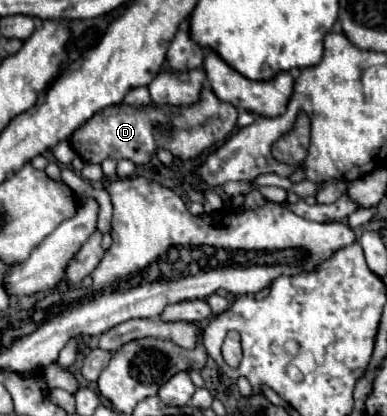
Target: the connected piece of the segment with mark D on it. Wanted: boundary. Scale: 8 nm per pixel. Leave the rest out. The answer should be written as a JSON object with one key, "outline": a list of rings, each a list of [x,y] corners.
{"outline":[[[205,88],[201,92],[201,100],[191,106],[173,108],[173,106],[129,106],[129,104],[117,104],[109,106],[101,112],[97,112],[87,124],[79,126],[69,142],[75,148],[75,152],[91,164],[101,164],[105,158],[121,160],[127,158],[135,164],[147,164],[151,156],[159,150],[171,150],[173,156],[189,160],[201,154],[203,150],[211,148],[215,142],[225,140],[237,122],[237,108],[221,102],[213,90]]]}

